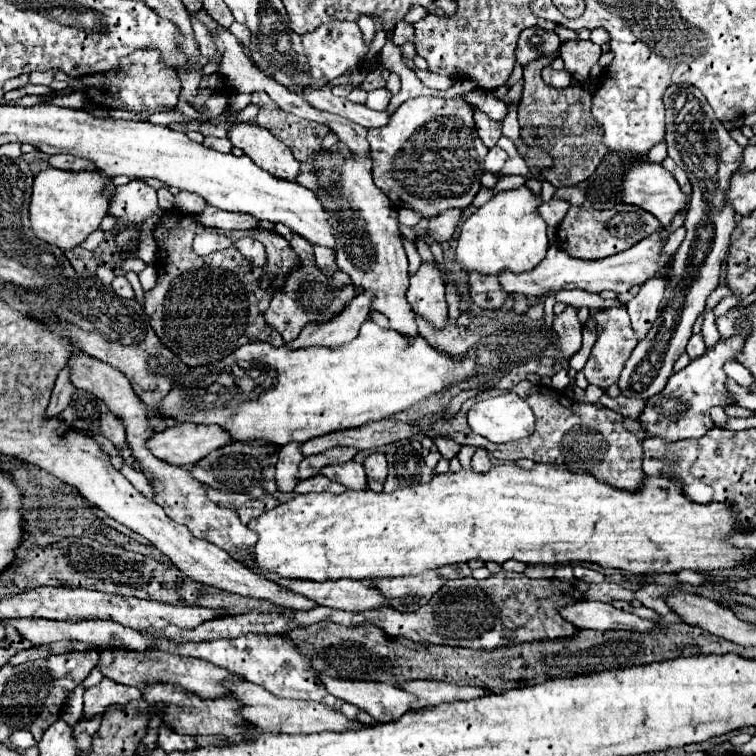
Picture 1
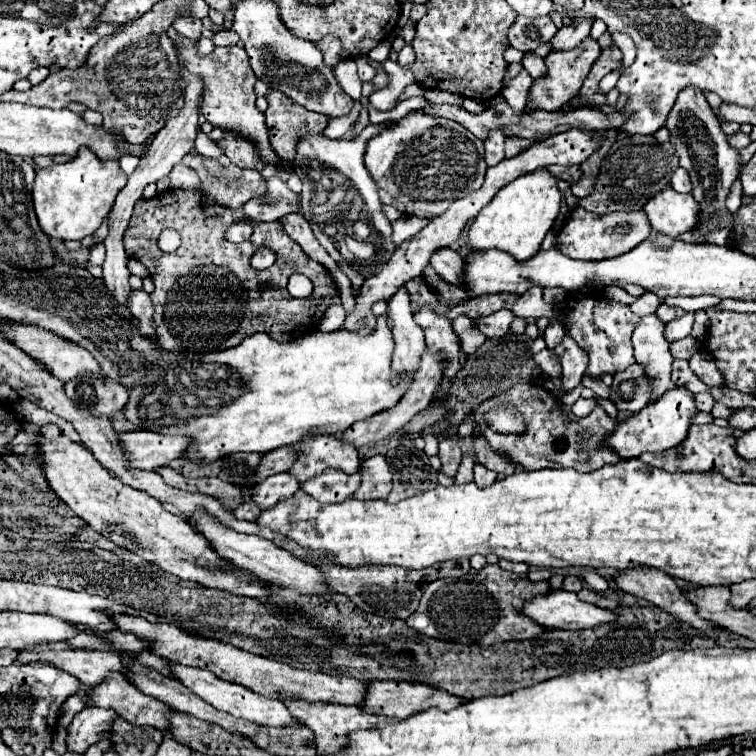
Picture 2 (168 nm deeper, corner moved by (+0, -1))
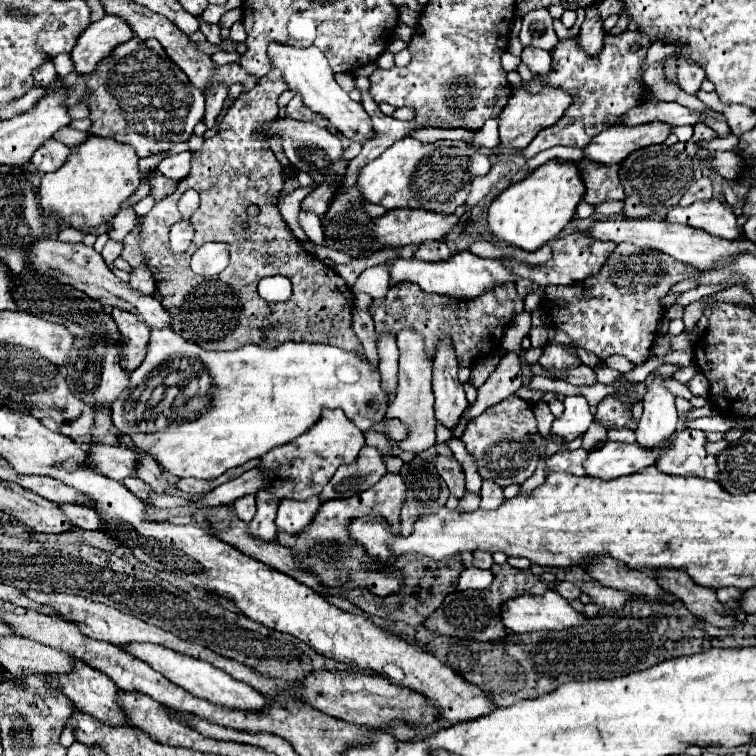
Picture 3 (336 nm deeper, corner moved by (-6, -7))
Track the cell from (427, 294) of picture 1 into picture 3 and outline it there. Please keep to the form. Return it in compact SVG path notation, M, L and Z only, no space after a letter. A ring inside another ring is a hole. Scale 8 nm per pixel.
M449 336L437 342L433 356L433 394L435 394L435 418L447 428L455 428L463 410L467 408L467 398L463 384L457 378L459 362Z

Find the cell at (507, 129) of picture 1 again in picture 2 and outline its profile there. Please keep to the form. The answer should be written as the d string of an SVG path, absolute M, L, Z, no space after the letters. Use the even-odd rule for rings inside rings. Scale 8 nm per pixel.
M521 70L513 80L509 80L509 84L503 88L503 98L507 100L507 104L515 110L515 112L523 112L525 110L525 102L527 102L527 90L531 86L533 78L529 78L529 74L525 70Z

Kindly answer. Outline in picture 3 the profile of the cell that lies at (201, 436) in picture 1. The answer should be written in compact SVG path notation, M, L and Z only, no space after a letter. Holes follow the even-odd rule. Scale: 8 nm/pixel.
M95 444L89 452L91 464L99 468L105 476L111 476L115 480L123 480L127 476L135 476L137 466L139 466L139 450L135 446L107 446L107 444Z

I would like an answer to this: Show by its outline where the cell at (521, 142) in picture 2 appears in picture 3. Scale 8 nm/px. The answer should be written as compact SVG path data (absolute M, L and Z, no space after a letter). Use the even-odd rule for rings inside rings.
M625 30L619 36L607 36L603 52L595 58L587 56L577 46L575 38L559 42L551 52L553 70L547 76L535 76L533 82L523 84L523 88L529 92L539 92L539 88L543 84L551 84L551 86L565 88L575 100L569 106L569 110L563 114L563 118L555 126L541 130L533 138L533 142L521 150L521 154L529 160L535 154L539 154L541 150L547 150L557 144L583 148L597 132L601 132L607 126L619 124L619 116L623 112L627 112L629 108L641 104L641 100L643 100L641 92L645 86L637 78L639 78L639 68L645 60L649 46L651 46L651 42L647 40L647 36L643 36L641 32L629 32L629 30ZM633 44L639 44L639 50L633 50Z

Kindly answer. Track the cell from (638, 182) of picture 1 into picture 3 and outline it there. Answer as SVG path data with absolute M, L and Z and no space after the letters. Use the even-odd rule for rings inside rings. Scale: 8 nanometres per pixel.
M697 200L691 206L673 206L665 216L667 222L687 224L697 230L705 230L711 236L735 240L739 234L735 214L729 206L723 206L719 200Z

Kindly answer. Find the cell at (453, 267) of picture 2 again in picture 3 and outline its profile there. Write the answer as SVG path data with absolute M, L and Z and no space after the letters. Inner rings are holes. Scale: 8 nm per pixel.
M425 242L419 246L419 250L415 252L415 260L421 262L445 262L453 256L453 252L449 250L449 246L445 242Z

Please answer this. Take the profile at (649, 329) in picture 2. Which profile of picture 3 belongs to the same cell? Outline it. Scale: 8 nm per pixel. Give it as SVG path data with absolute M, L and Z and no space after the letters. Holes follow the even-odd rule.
M651 372L645 380L643 396L643 416L635 430L639 444L659 444L667 432L677 430L677 410L675 396L665 388L667 376L657 376Z

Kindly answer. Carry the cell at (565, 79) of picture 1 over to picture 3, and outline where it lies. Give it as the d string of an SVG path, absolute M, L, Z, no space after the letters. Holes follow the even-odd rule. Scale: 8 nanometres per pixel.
M525 48L521 54L521 60L537 76L545 76L551 72L551 54L549 52L543 52L537 48Z

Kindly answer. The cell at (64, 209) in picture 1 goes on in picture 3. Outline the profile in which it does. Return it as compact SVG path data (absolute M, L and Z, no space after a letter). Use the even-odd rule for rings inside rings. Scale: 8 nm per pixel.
M93 136L71 148L69 160L59 170L43 174L39 204L47 216L53 216L57 222L65 222L69 228L99 228L107 218L113 218L121 210L121 204L139 186L141 174L137 170L137 160L139 156L131 146Z

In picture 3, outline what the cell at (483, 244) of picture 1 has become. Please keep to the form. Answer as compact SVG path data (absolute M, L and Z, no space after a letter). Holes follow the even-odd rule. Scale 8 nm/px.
M549 160L547 164L535 168L535 172L525 180L511 184L491 202L487 224L499 242L535 252L567 226L567 222L575 216L575 206L583 198L583 192L585 188L575 164Z

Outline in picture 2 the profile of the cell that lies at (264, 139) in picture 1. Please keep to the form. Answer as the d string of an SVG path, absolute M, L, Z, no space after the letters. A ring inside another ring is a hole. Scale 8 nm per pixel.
M173 28L167 30L167 36L173 40L175 48L177 48L177 56L181 60L181 64L187 70L193 70L193 74L197 74L199 78L203 78L203 102L201 102L201 114L217 128L221 130L233 130L239 132L243 136L253 138L253 142L259 148L259 156L267 162L267 164L275 164L279 162L277 154L273 152L271 144L269 144L269 136L267 136L267 126L265 126L265 116L257 110L255 106L255 82L257 76L253 74L251 66L249 66L249 58L245 54L243 48L239 46L227 46L227 48L215 48L211 54L207 56L199 56L197 52L197 42L189 40L189 38L181 38Z

